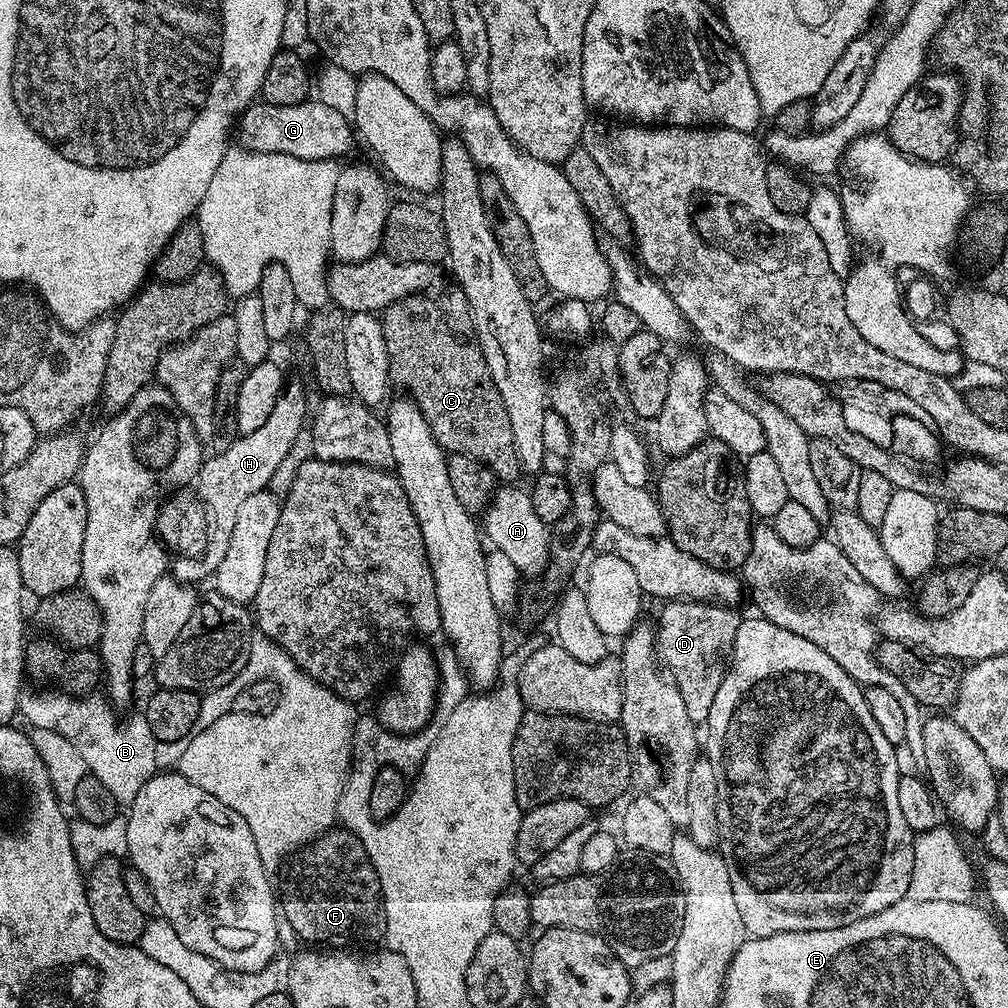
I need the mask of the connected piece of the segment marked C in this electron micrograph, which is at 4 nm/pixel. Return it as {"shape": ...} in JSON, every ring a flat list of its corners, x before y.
{"shape":[[453,290,445,296,432,296,436,294,417,294,415,296,407,296,398,302,394,302,390,307,384,309,382,313,381,326,382,333,385,334,386,350,389,358,388,378,393,385,396,384,400,388,405,388,407,395,418,406,418,410,422,410,422,418,426,418,426,422,430,426,430,434,434,434,434,438,439,442,440,447,445,453,466,454,470,458,486,464,490,471,496,475,497,481,512,482,516,475,521,475,522,469,518,462,518,454,514,448,514,434,510,431,510,418,506,415,506,406,502,406,502,394,498,394,498,386,494,386,494,378,490,378,490,366,486,366,486,358,482,354,482,346,480,339,476,337,476,327,474,326,474,318,470,314,470,302,466,302,463,292]]}

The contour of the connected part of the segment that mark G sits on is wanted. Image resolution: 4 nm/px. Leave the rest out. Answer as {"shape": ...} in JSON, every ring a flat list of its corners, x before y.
{"shape":[[309,98,302,101,298,106,274,106,273,104,266,104,263,102,254,102,247,110,244,115,239,117,238,120,238,132,240,128,240,136,244,141,242,141,243,147,250,152,277,152,278,154,286,154,287,156,293,156,299,160,336,160,344,156,352,148,352,138,354,139,354,128,350,123,349,117,338,114,338,110,334,110,334,106,326,106,322,103,319,98]]}

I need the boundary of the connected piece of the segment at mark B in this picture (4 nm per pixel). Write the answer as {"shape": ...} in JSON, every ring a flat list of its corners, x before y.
{"shape":[[63,690,51,691,25,691,20,698,19,715,25,716,33,729,56,731,66,738,82,754,91,776,98,778,98,782,114,794,117,805,131,806,134,798,138,798,138,790,142,790,142,786,158,772,158,741,150,730,150,722,146,722,144,715,136,714,119,724,117,709,103,695,74,696]]}

